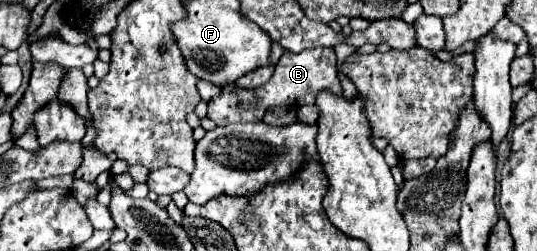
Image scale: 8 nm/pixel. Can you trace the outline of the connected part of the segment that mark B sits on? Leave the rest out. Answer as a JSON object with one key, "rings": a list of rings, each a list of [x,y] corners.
{"rings":[[[315,47],[306,49],[301,53],[285,51],[275,67],[273,77],[259,89],[237,89],[235,85],[223,87],[223,93],[209,101],[207,117],[213,119],[219,127],[229,123],[259,123],[269,107],[301,107],[313,105],[317,93],[321,89],[331,89],[333,93],[341,91],[337,79],[337,58],[331,47]]]}

